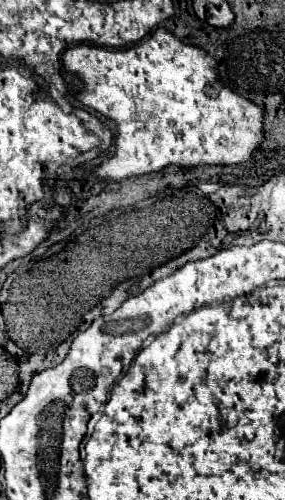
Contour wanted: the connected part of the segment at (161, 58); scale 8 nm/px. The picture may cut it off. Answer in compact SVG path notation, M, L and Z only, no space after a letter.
M158 27L140 43L124 49L74 45L62 55L64 69L80 77L82 87L74 95L84 107L92 107L106 119L116 123L116 151L110 159L94 169L98 179L122 181L128 177L148 175L168 165L198 167L198 165L236 165L250 161L254 151L264 141L264 109L246 97L222 87L216 99L206 95L206 85L218 81L216 59L196 45L176 39L166 27Z

